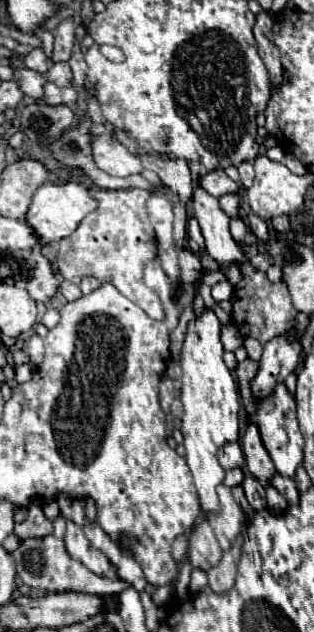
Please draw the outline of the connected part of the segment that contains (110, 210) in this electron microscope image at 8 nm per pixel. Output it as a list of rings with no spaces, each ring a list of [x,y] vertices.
[[[92,189],[90,191],[98,201],[96,211],[86,215],[78,229],[60,241],[58,249],[58,271],[68,281],[80,281],[84,275],[102,275],[102,281],[114,283],[118,291],[136,303],[152,319],[164,319],[164,307],[160,297],[148,289],[142,281],[144,263],[156,257],[156,237],[154,227],[146,213],[146,201],[152,195],[144,189]]]

